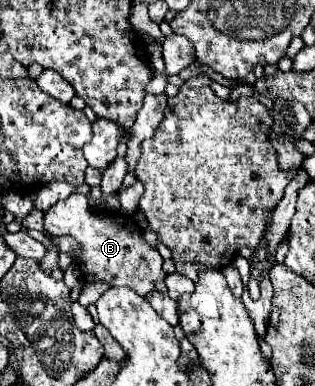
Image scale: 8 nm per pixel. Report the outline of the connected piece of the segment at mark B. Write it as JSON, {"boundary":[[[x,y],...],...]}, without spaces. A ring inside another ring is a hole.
{"boundary":[[[73,192],[67,200],[57,202],[45,212],[45,232],[53,236],[69,234],[77,238],[83,246],[79,258],[75,258],[77,266],[83,272],[83,278],[89,282],[107,282],[111,286],[127,286],[141,296],[149,292],[165,292],[165,272],[161,270],[163,258],[157,250],[153,250],[141,236],[141,228],[131,216],[119,212],[97,214],[89,210],[87,198],[79,192]]]}

